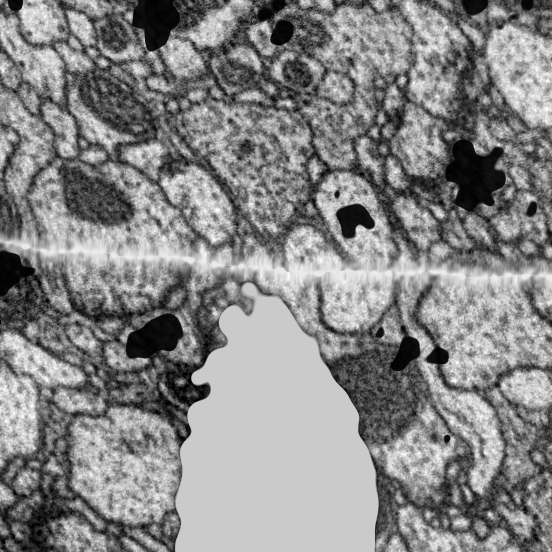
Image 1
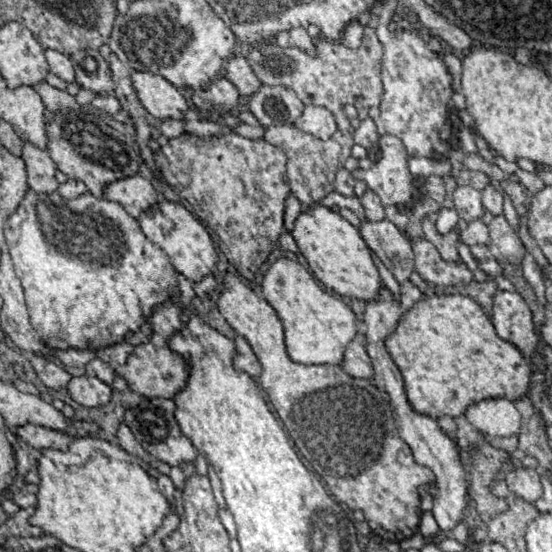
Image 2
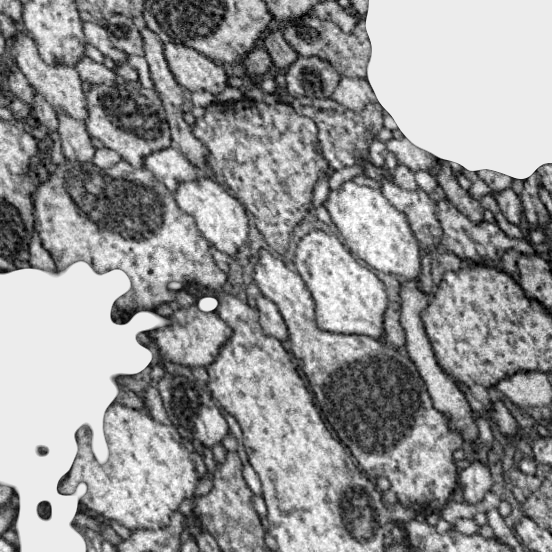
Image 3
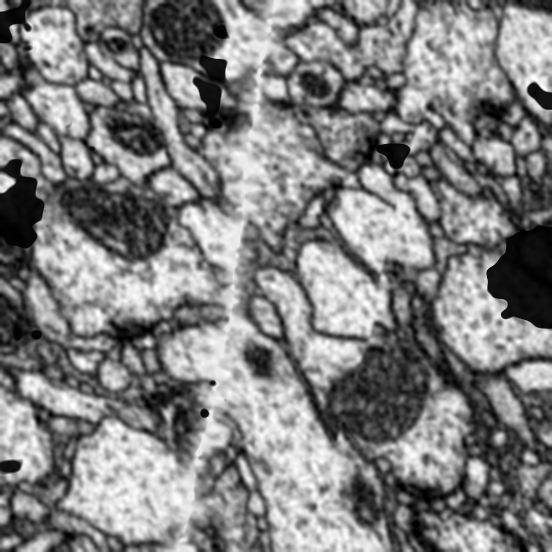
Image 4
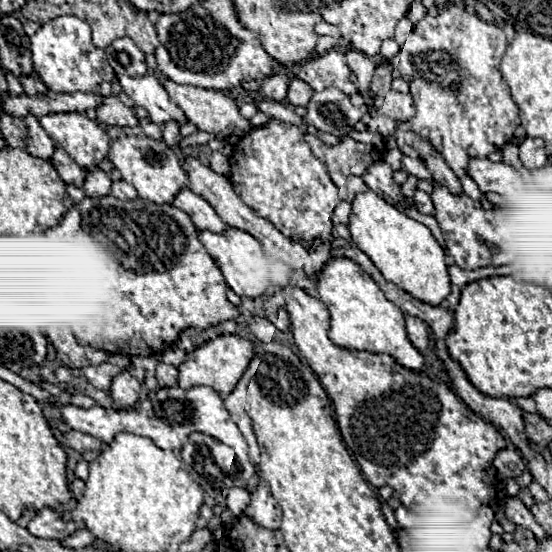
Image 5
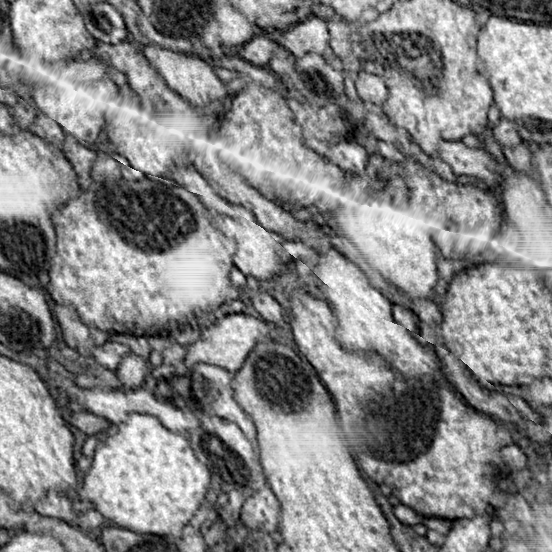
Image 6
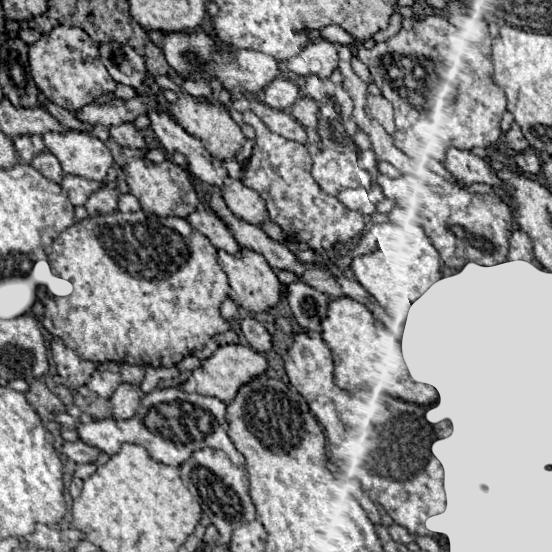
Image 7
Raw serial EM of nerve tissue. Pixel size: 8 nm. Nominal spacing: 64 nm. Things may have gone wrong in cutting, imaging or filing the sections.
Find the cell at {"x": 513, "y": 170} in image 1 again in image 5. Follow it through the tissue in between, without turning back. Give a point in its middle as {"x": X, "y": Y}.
{"x": 533, "y": 154}

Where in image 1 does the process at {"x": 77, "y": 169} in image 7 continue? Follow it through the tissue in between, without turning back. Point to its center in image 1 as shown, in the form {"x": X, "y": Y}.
{"x": 40, "y": 66}

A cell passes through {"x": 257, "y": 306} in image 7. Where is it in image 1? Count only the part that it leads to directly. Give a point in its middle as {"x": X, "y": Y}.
{"x": 205, "y": 204}

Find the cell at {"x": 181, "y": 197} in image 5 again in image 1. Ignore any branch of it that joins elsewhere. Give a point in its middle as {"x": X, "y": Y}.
{"x": 149, "y": 157}

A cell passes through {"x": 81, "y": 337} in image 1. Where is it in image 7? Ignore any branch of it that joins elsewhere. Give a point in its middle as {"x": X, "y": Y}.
{"x": 104, "y": 383}

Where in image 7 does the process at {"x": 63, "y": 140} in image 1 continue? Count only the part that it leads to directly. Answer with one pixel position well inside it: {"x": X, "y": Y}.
{"x": 106, "y": 201}

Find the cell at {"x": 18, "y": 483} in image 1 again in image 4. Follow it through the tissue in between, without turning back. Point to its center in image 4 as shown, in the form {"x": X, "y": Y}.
{"x": 27, "y": 508}

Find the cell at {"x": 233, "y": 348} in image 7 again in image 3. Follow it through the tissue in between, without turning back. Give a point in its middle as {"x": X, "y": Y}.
{"x": 191, "y": 338}

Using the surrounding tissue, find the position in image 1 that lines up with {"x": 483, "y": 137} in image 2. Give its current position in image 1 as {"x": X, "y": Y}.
{"x": 508, "y": 108}

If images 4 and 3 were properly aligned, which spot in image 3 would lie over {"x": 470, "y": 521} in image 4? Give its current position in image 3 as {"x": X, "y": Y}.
{"x": 466, "y": 536}

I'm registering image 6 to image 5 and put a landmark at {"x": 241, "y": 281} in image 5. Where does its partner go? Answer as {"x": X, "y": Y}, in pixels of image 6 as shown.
{"x": 246, "y": 260}

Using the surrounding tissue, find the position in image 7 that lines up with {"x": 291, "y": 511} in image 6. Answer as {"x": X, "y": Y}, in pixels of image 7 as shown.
{"x": 280, "y": 542}

